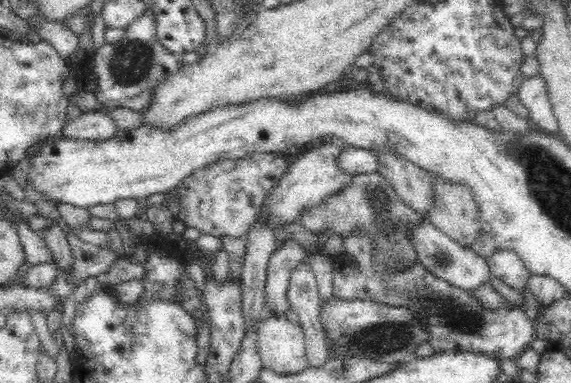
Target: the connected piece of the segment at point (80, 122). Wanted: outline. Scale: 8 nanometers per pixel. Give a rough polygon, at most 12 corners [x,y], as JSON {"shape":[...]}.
{"shape":[[107,110],[67,121],[67,138],[104,140],[118,132]]}

